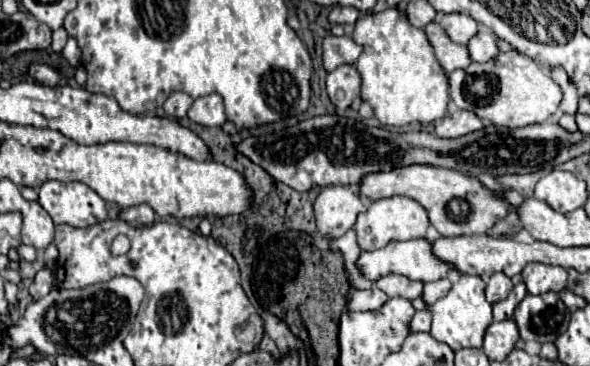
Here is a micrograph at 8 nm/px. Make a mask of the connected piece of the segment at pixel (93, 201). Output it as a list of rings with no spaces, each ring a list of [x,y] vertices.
[[[48,180],[38,188],[38,202],[52,216],[54,224],[86,228],[108,218],[106,202],[82,182]]]

